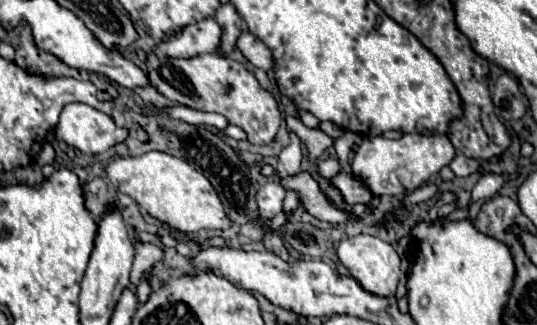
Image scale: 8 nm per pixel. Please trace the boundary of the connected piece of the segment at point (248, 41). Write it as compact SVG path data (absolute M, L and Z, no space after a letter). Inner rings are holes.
M243 32L239 36L237 48L243 52L243 56L257 68L261 70L271 70L273 68L273 54L271 50L263 44L263 40L259 40L255 34L251 32Z

